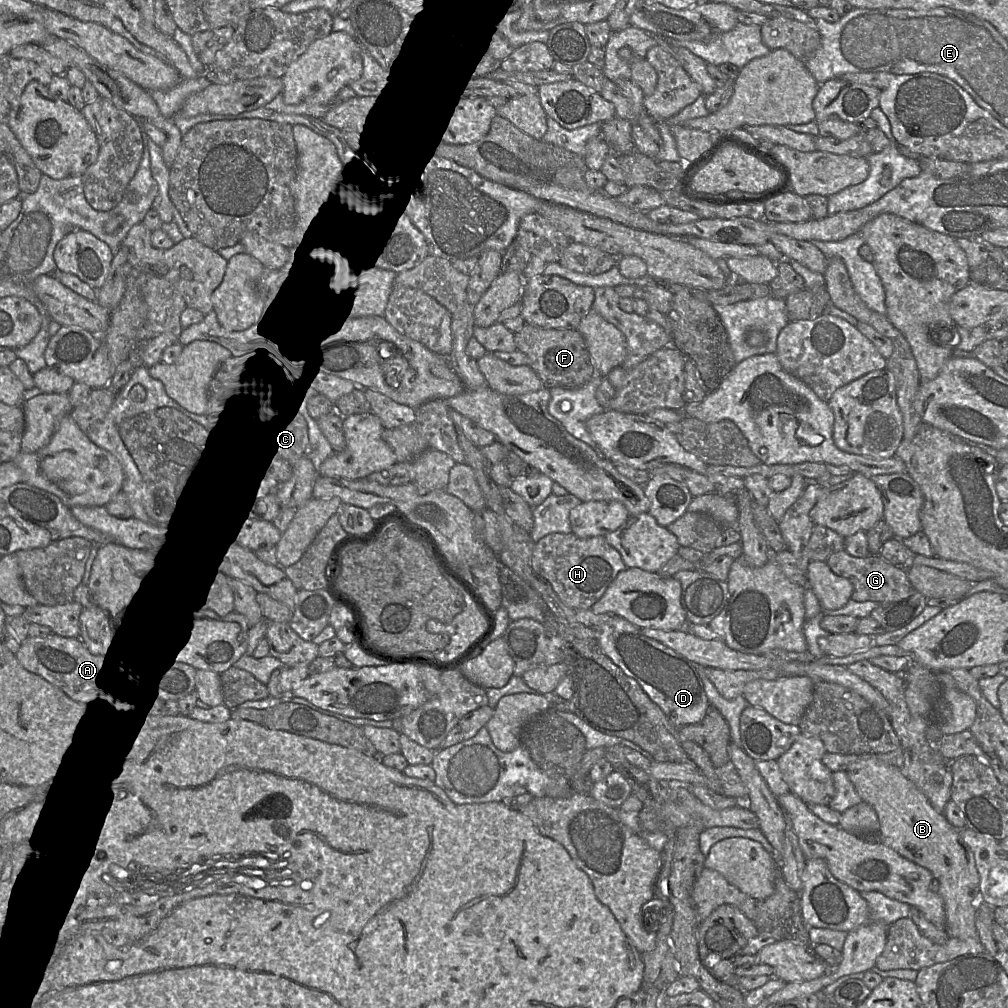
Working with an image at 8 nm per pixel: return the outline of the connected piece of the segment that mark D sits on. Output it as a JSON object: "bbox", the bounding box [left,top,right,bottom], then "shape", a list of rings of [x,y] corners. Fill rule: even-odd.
{"bbox":[592,615,711,729],"shape":[[[611,615],[608,621],[592,630],[595,631],[595,639],[602,651],[626,675],[640,684],[674,727],[679,729],[685,725],[695,724],[705,717],[711,704],[703,684],[704,666],[690,661],[661,642],[646,637],[641,628],[617,615]]]}

